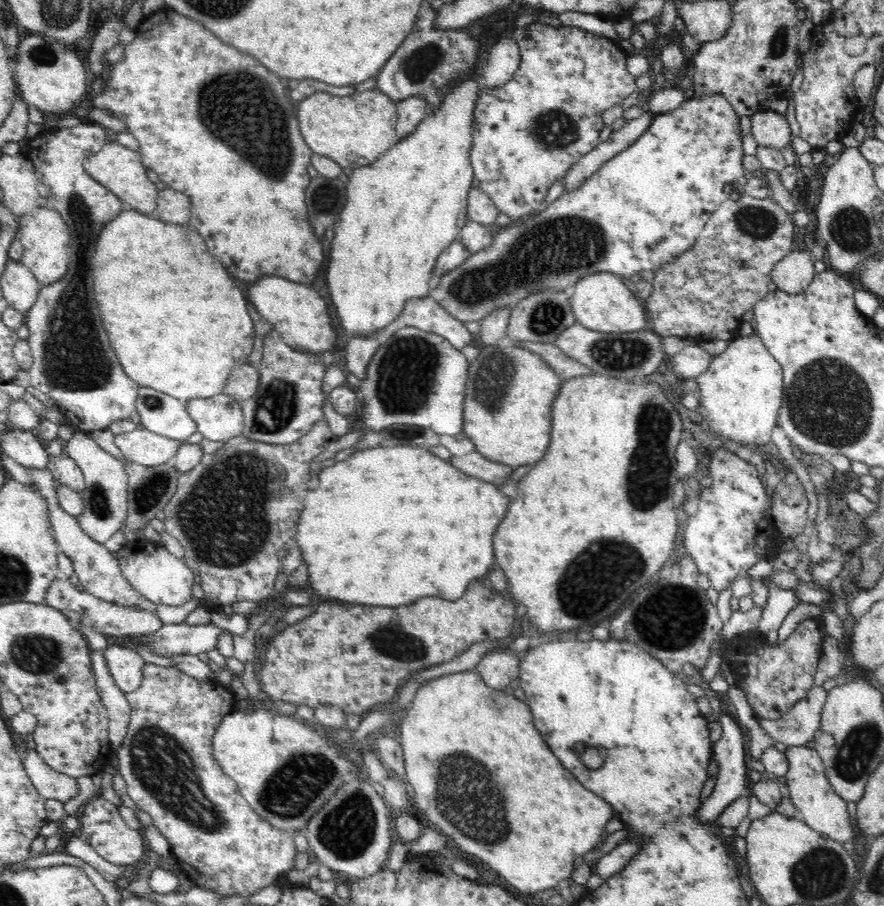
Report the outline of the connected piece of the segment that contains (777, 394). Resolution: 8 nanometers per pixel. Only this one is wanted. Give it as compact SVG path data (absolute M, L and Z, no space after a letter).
M756 333L752 336L738 335L729 342L727 350L713 356L708 370L694 379L699 402L707 412L705 433L744 446L772 444L770 434L778 426L778 410L784 397L782 367Z

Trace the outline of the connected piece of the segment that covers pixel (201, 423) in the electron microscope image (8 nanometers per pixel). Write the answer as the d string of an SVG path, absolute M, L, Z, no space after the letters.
M223 393L206 399L188 400L186 410L206 440L226 442L242 435L244 415L240 402Z

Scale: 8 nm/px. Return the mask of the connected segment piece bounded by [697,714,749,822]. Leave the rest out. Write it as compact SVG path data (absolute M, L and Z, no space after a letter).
M721 714L718 720L722 726L721 739L712 744L712 760L718 764L719 770L715 777L715 785L708 798L703 801L701 808L697 811L697 820L714 821L722 815L728 806L731 806L738 798L747 796L749 786L746 775L746 752L744 733L742 727L738 725L737 719L732 715Z

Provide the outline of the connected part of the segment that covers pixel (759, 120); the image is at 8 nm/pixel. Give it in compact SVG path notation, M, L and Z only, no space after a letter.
M770 109L752 114L752 134L759 146L764 148L784 148L790 140L790 126L786 117Z

